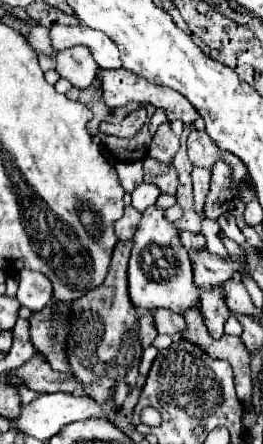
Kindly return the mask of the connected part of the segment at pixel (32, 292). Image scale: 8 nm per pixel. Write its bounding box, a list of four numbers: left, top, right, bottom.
[17,270,53,312]

